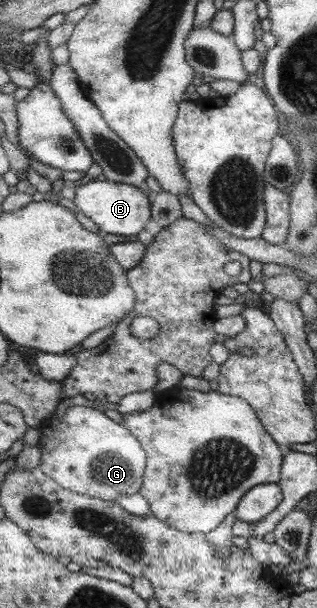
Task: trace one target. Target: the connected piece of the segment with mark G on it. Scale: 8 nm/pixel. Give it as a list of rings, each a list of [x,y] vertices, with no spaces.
[[[73,406],[63,416],[48,417],[41,426],[41,439],[44,455],[40,470],[45,471],[51,478],[59,481],[65,488],[84,495],[103,500],[118,500],[119,496],[135,494],[143,482],[146,470],[146,452],[142,443],[124,424],[113,420],[107,413]]]

